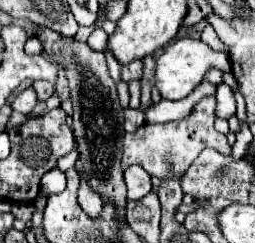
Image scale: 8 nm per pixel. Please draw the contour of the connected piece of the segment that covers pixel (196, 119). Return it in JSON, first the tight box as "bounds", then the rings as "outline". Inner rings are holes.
{"bounds":[123,95,231,179],"outline":[[[215,95],[203,97],[187,117],[179,121],[169,121],[169,123],[145,123],[133,133],[125,133],[123,139],[123,169],[129,165],[137,163],[141,165],[149,175],[165,179],[169,175],[169,167],[173,167],[179,175],[187,171],[187,167],[199,157],[199,153],[205,147],[217,149],[223,155],[231,153],[231,145],[227,143],[227,137],[219,131],[215,131],[213,121],[215,121],[215,105],[217,99]]]}

